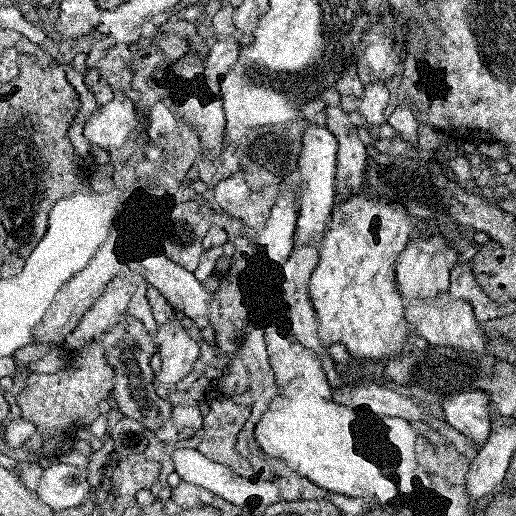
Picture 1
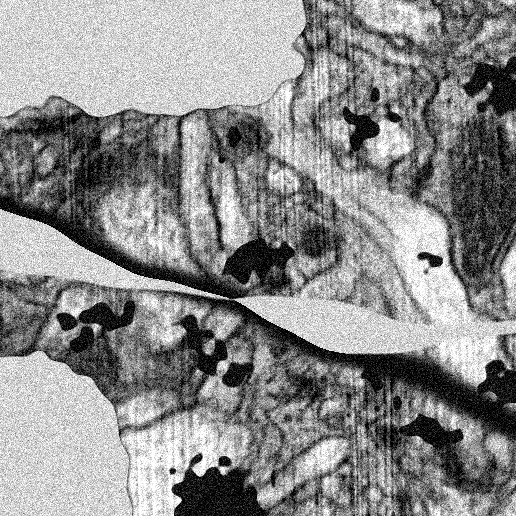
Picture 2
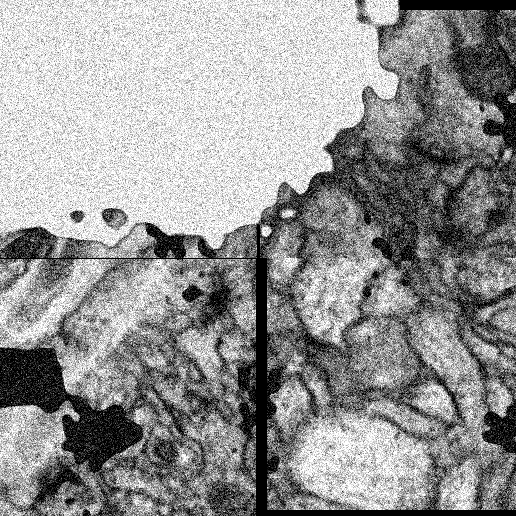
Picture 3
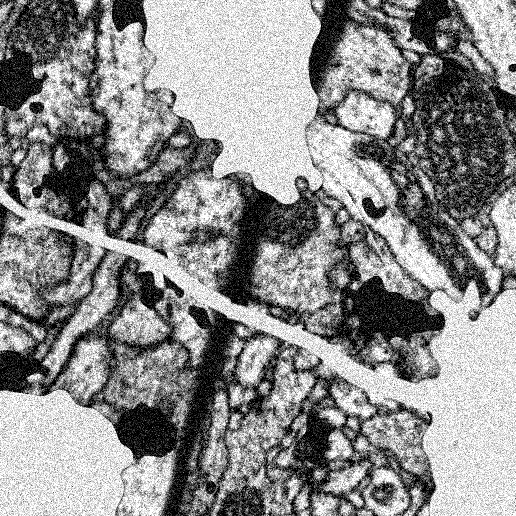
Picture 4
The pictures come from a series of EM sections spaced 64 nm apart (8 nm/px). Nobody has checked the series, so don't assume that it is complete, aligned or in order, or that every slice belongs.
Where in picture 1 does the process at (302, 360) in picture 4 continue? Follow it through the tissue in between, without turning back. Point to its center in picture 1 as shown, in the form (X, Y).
(161, 311)

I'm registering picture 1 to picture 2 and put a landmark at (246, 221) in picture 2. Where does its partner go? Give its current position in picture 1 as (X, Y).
(265, 234)

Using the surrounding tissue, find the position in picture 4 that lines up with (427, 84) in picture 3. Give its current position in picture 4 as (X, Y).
(97, 56)

